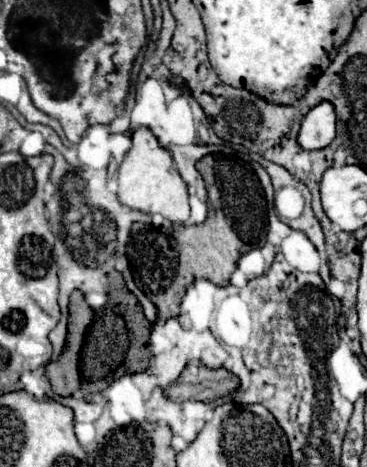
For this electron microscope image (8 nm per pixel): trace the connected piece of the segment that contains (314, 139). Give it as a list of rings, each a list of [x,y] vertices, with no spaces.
[[[324,101],[304,117],[296,141],[302,149],[316,151],[328,147],[334,141],[334,137],[336,137],[336,113],[332,105]]]

